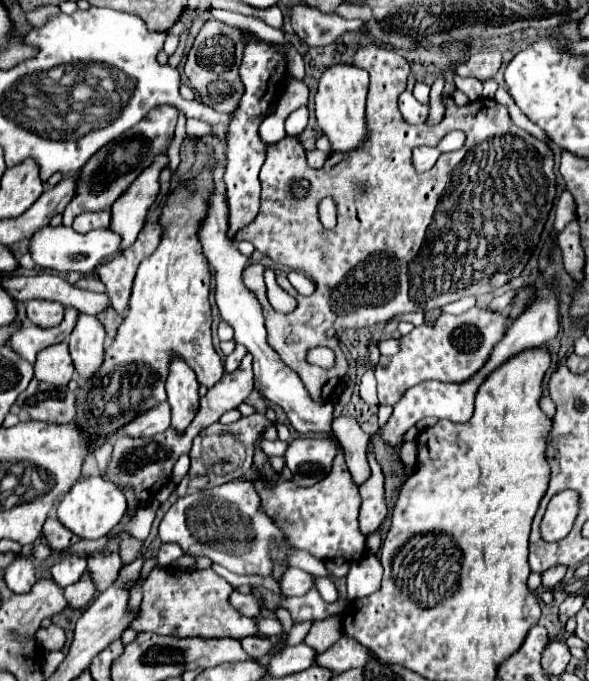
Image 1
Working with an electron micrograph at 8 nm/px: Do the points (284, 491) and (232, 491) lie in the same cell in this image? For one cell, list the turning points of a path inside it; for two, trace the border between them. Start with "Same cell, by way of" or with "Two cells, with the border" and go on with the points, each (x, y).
Two cells, with the border (255, 478), (255, 486), (261, 497), (264, 511), (283, 530), (285, 542)

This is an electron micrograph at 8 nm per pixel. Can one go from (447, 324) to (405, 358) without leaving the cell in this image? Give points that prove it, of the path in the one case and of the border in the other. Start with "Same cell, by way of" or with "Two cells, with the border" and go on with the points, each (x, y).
Same cell, by way of (425, 337)

